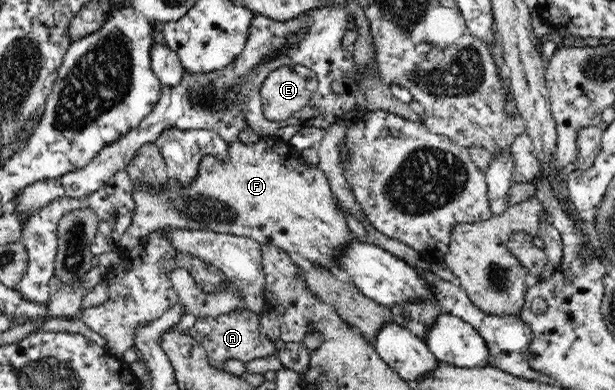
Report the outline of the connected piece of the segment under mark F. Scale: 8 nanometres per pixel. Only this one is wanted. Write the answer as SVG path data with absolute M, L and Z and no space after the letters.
M275 136L253 142L251 146L235 139L228 144L228 150L229 162L222 162L211 154L203 156L198 166L199 172L189 186L179 186L173 180L159 190L146 184L134 184L134 215L121 237L121 247L140 244L143 237L161 228L211 230L251 238L262 246L273 245L287 253L295 252L313 265L339 274L337 252L347 248L347 244L359 240L349 230L342 210L336 204L337 199L333 195L329 180L319 166L303 164L294 150Z

